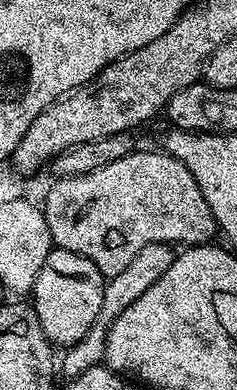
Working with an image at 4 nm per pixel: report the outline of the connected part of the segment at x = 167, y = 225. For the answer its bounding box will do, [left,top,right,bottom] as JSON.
[43,151,219,279]

